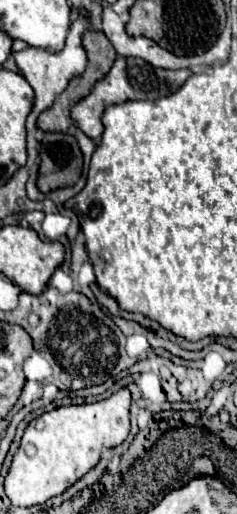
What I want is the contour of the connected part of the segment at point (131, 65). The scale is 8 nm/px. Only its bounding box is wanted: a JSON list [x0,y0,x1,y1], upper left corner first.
[72,56,192,140]

